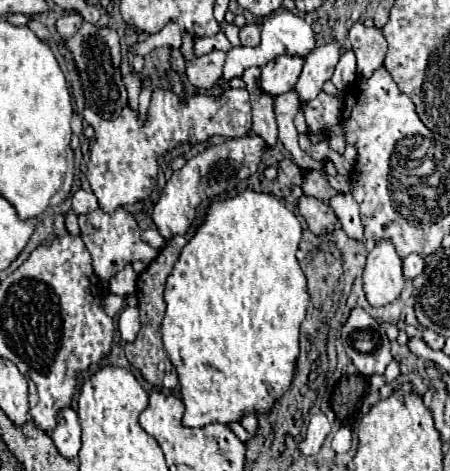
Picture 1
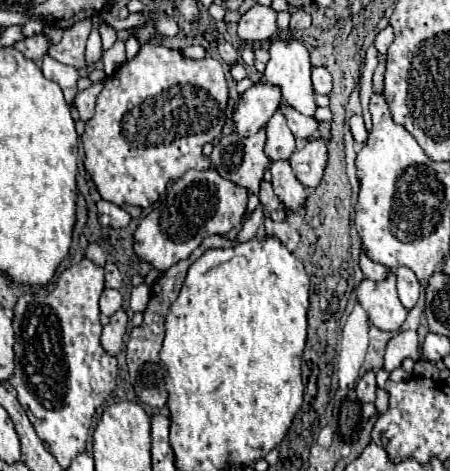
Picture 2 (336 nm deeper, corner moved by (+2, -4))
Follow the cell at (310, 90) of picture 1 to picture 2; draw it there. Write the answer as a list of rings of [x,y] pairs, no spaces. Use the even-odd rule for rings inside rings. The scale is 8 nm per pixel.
[[[278,109],[272,119],[266,123],[266,147],[264,153],[268,155],[268,159],[272,163],[288,159],[294,149],[296,149],[296,139],[292,135],[292,131],[286,125],[286,117],[282,115],[282,111]]]

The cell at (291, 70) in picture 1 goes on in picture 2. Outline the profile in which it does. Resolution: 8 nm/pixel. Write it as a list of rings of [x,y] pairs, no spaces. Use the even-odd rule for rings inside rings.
[[[268,83],[252,85],[238,99],[238,107],[232,115],[234,129],[242,137],[250,137],[258,133],[268,123],[268,119],[276,113],[280,103],[282,103],[282,95],[278,87]]]

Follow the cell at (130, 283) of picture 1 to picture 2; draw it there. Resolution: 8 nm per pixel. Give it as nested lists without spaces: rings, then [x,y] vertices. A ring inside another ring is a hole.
[[[120,309],[118,313],[114,313],[110,317],[110,323],[104,327],[102,337],[100,337],[100,345],[102,345],[102,349],[108,355],[114,355],[116,357],[122,351],[122,337],[126,333],[126,323],[128,323],[128,317]]]

